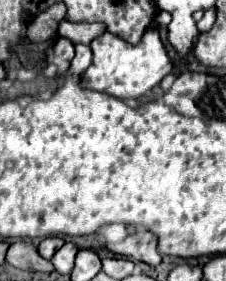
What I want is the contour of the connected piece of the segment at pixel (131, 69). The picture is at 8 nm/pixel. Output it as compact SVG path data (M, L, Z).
M150 26L144 36L140 38L138 44L124 42L120 36L104 32L98 38L90 42L90 48L94 52L94 62L92 66L82 74L80 84L84 88L96 90L96 92L106 92L112 94L120 100L128 98L140 98L144 92L152 90L160 80L172 70L170 58L166 54L166 48L158 36L158 30Z

